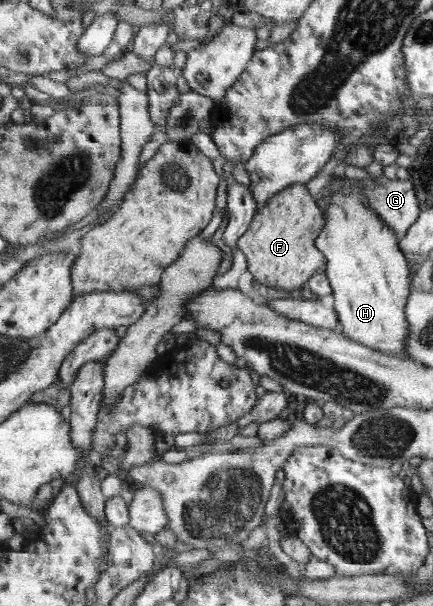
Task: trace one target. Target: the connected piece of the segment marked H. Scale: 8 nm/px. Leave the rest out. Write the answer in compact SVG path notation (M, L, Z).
M331 181L323 188L321 201L325 203L322 209L324 227L315 240L315 247L324 255L327 261L324 275L328 280L333 297L333 309L337 315L337 323L341 325L341 334L349 339L360 342L361 345L389 354L391 356L407 356L408 346L405 340L409 339L409 326L404 313L407 297L411 291L411 276L408 272L407 260L399 249L399 239L396 233L379 216L373 212L361 188L353 186L345 192L335 193L331 190Z

